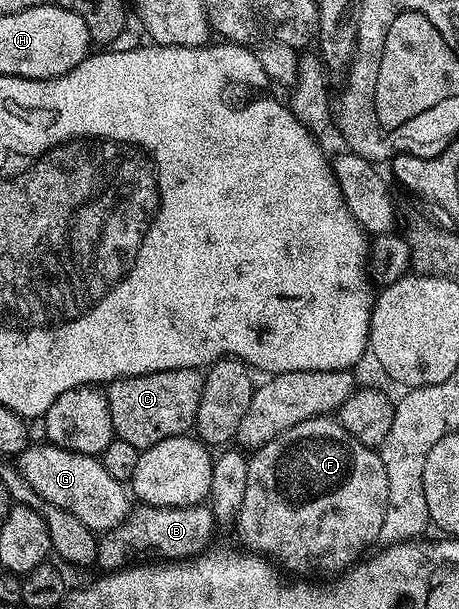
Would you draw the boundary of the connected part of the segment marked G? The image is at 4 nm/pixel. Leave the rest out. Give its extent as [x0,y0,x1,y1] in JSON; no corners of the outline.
[17,441,129,533]

